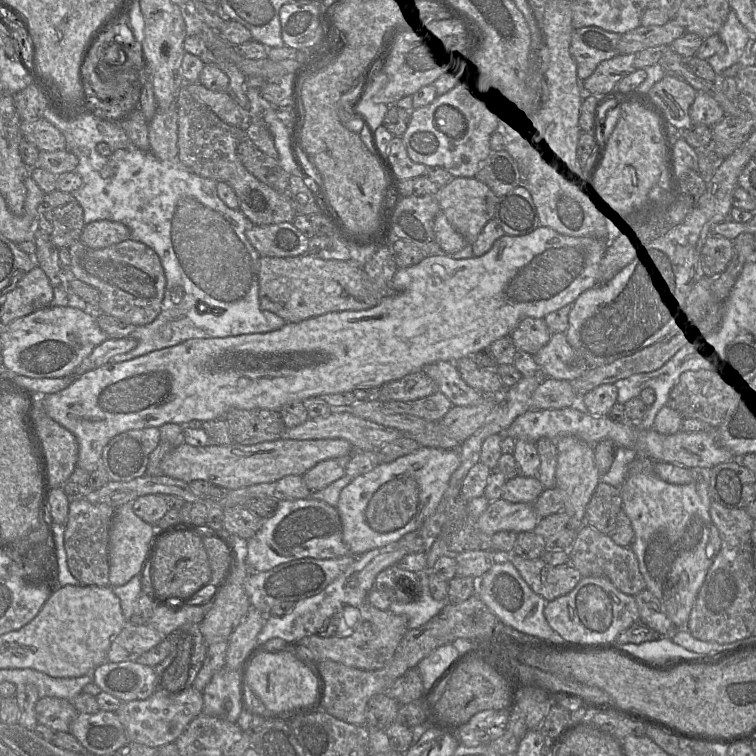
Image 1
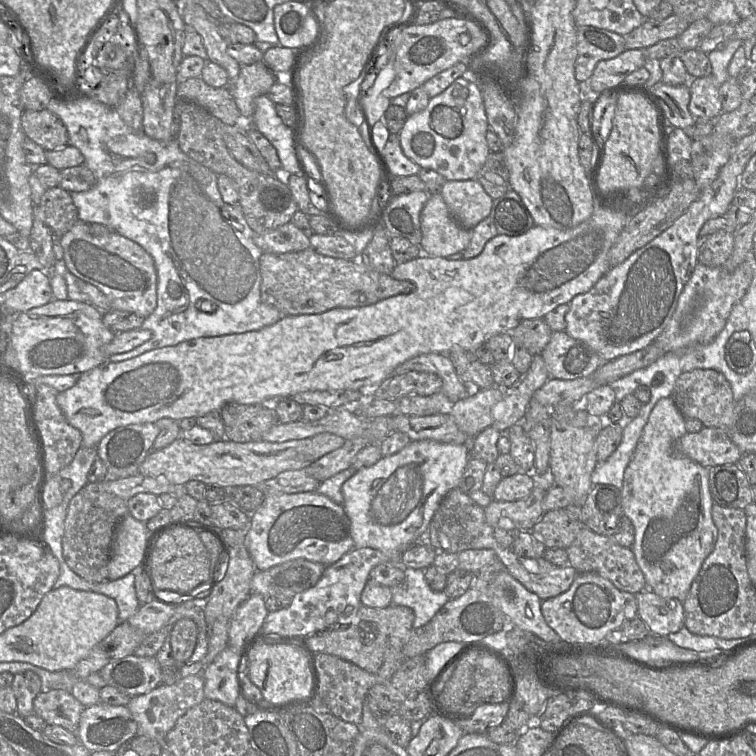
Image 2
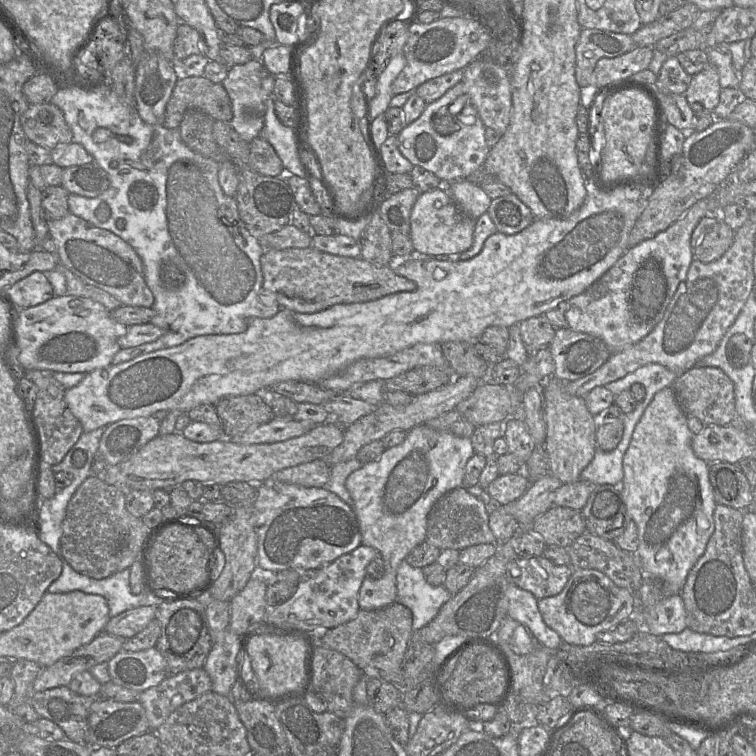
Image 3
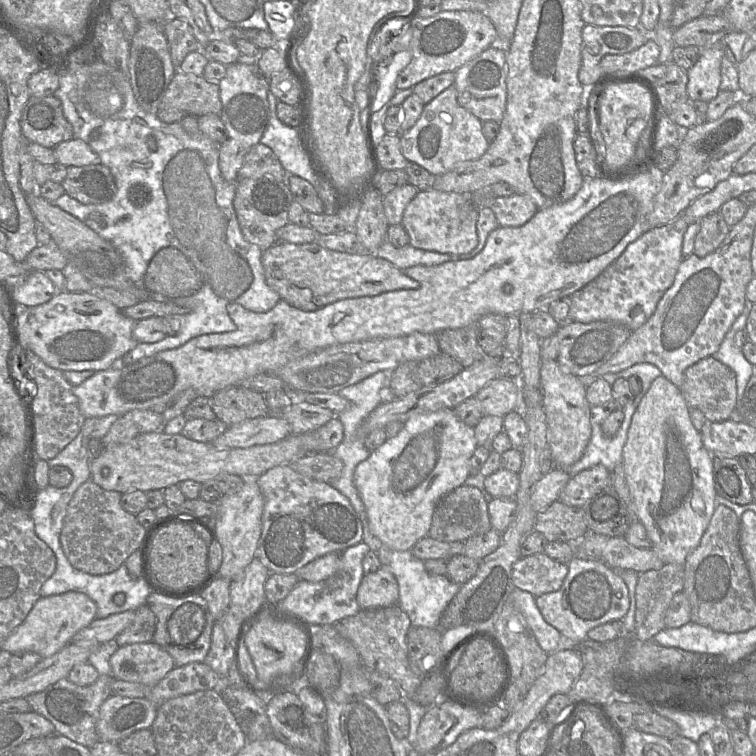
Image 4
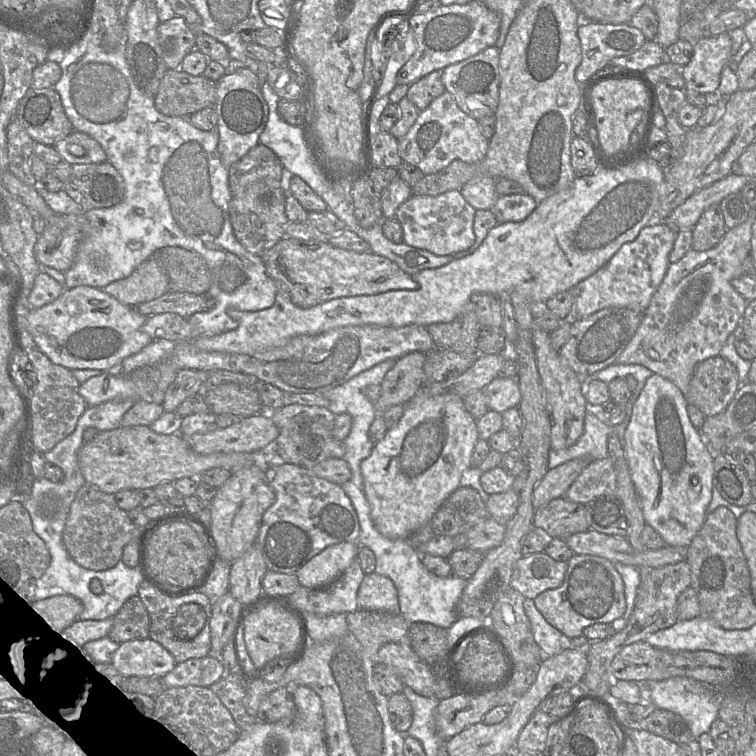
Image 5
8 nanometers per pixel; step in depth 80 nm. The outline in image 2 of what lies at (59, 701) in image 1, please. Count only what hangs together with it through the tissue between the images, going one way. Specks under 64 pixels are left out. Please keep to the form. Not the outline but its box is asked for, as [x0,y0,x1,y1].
[34,690,85,733]

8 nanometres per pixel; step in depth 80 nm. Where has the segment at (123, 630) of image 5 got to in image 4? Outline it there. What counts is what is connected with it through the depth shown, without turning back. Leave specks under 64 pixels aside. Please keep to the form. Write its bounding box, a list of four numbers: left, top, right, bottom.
[114,605,157,647]

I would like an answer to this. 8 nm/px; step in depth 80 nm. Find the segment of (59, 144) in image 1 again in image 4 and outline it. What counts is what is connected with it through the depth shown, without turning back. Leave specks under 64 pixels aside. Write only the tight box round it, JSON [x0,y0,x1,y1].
[20,95,74,149]

